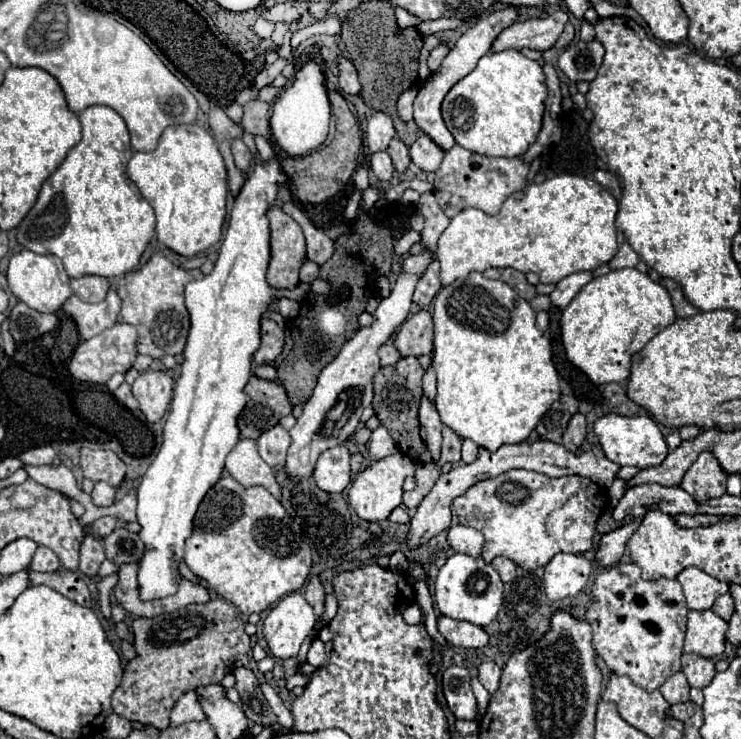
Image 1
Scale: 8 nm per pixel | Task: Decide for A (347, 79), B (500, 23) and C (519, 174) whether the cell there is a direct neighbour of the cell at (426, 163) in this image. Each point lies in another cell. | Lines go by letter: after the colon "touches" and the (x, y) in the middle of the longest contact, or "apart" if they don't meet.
A: apart
B: touches (434, 142)
C: touches (440, 164)

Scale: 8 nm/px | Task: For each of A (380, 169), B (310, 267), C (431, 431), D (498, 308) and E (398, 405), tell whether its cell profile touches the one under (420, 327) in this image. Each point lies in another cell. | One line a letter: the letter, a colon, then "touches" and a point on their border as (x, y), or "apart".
A: apart
B: apart
C: apart
D: touches (433, 328)
E: touches (410, 355)

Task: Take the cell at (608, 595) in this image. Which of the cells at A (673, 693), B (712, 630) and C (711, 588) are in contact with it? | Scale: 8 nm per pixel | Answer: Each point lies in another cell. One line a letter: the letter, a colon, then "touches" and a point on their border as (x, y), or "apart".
A: touches (667, 678)
B: touches (685, 632)
C: touches (682, 592)

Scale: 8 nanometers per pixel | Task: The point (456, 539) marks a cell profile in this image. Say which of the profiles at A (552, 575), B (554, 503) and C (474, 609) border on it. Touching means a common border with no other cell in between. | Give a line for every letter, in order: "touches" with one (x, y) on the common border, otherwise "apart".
A: apart
B: touches (476, 530)
C: touches (466, 554)

